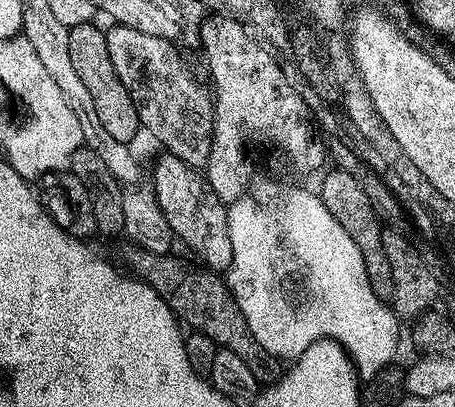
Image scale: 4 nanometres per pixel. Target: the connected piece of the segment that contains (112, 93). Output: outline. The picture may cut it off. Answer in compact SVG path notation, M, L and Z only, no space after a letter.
M93 21L79 23L69 29L67 47L71 51L71 67L75 67L79 79L83 79L83 84L91 95L91 104L99 115L99 123L103 126L103 131L107 131L111 139L132 142L132 137L142 132L141 120L135 111L135 103L127 87L123 87L119 75L115 75L115 66L111 63L111 54L107 51L105 29L97 26Z

